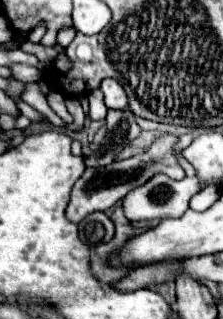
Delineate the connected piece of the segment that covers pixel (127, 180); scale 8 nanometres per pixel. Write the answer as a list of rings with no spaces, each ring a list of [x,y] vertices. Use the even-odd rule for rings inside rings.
[[[164,134],[164,136],[158,136],[154,140],[154,144],[142,154],[136,154],[126,160],[116,160],[116,164],[110,164],[106,168],[86,168],[86,172],[78,178],[78,182],[72,188],[70,204],[66,208],[66,218],[74,224],[80,224],[88,214],[92,214],[96,210],[108,210],[118,200],[122,200],[130,190],[134,190],[136,186],[140,186],[148,178],[152,178],[156,172],[164,172],[174,180],[182,180],[184,170],[180,168],[180,164],[174,158],[174,152],[172,152],[174,142],[176,142],[176,136]]]

